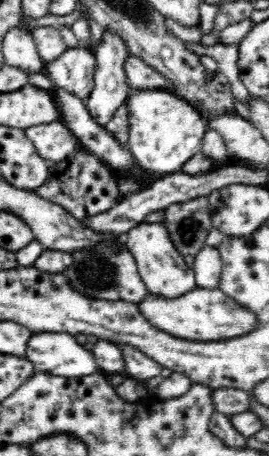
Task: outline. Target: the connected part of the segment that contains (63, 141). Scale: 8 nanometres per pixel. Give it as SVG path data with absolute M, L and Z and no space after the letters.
M62 121L29 126L25 133L33 142L38 154L49 164L63 161L79 149L72 131Z

